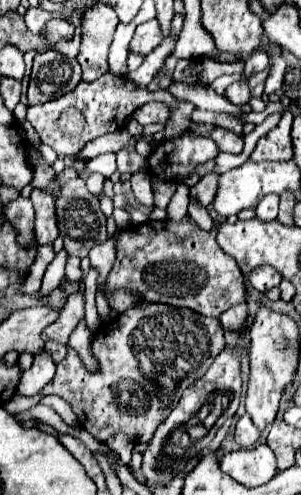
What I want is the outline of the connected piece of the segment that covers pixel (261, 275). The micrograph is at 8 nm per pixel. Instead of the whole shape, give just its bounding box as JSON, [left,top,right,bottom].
[249,265,281,291]

